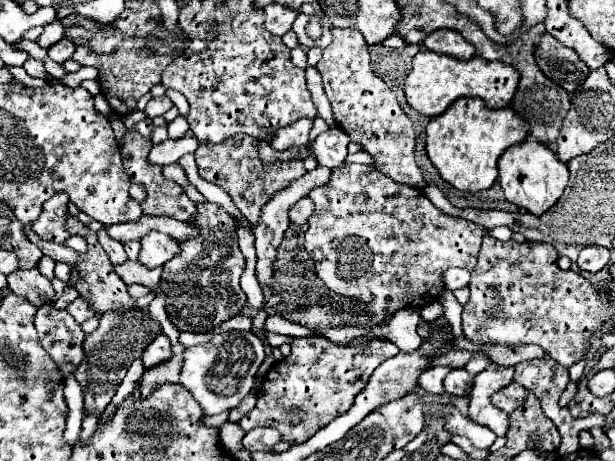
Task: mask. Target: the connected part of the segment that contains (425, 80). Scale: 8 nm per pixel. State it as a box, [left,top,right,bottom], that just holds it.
[405,50,519,118]

